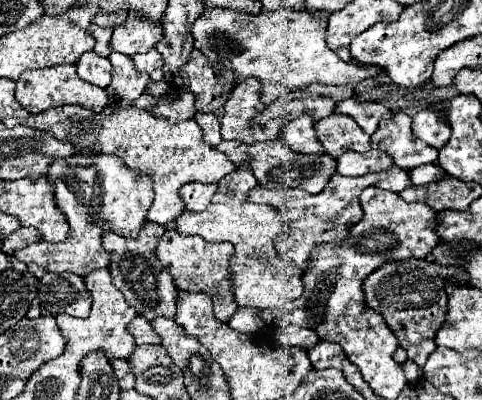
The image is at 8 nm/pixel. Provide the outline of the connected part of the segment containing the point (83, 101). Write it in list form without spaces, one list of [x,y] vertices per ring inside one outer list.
[[[62,64],[62,66],[54,66],[54,68],[42,68],[42,70],[26,70],[24,74],[20,74],[18,82],[16,82],[16,100],[28,110],[28,112],[46,112],[50,108],[56,106],[64,106],[64,104],[80,104],[84,108],[90,108],[94,112],[100,112],[106,104],[106,90],[100,86],[94,86],[90,82],[84,82],[82,78],[78,78],[76,66],[72,64]]]

